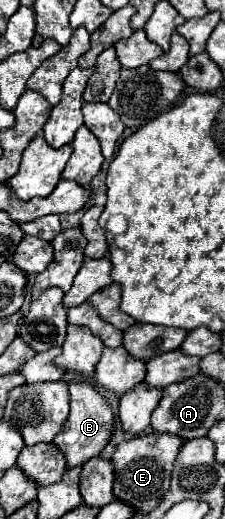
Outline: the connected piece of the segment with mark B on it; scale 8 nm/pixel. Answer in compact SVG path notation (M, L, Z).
M69 382L69 396L71 396L71 414L65 428L55 436L53 444L61 448L61 452L65 454L67 468L75 468L99 456L101 450L107 446L113 428L113 412L105 402L105 398L87 382Z

